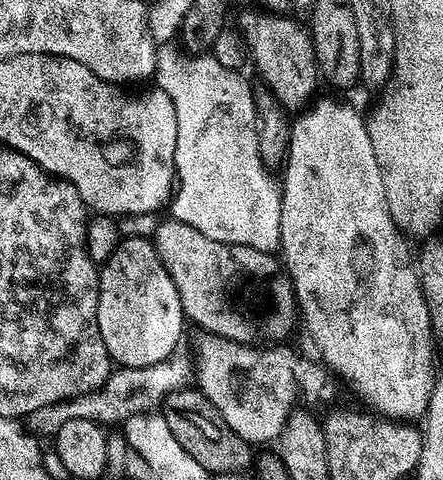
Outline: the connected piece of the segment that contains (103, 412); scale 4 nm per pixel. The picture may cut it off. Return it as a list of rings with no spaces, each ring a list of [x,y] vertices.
[[[180,341],[165,357],[165,361],[157,361],[157,365],[148,367],[119,367],[112,370],[111,376],[96,391],[85,393],[76,399],[66,399],[64,403],[41,405],[41,409],[33,409],[25,417],[26,430],[36,437],[55,436],[65,425],[65,421],[88,419],[100,425],[115,423],[121,425],[129,417],[154,412],[167,396],[175,391],[182,391],[193,379],[193,355],[187,352],[186,342]]]

